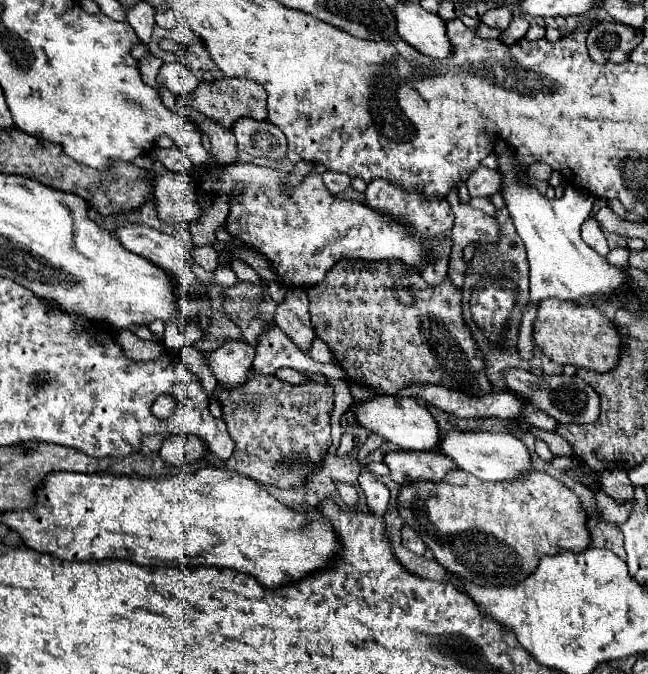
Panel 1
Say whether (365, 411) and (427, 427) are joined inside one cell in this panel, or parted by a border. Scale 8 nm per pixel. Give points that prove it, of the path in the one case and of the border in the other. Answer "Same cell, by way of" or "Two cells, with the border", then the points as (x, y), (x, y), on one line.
Same cell, by way of (424, 431)

